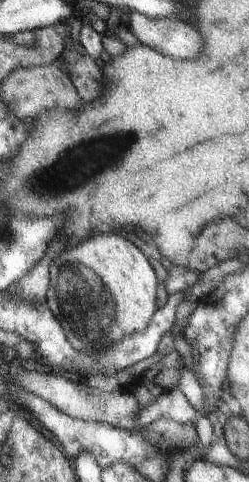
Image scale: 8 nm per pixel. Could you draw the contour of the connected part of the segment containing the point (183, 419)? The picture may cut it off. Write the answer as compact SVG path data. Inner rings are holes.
M175 388L163 396L155 398L147 408L143 408L143 412L137 418L137 424L139 424L139 428L149 428L153 422L159 422L163 418L167 418L171 422L195 426L197 420L201 418L201 414L199 414L197 402L185 398L185 394L179 388Z

